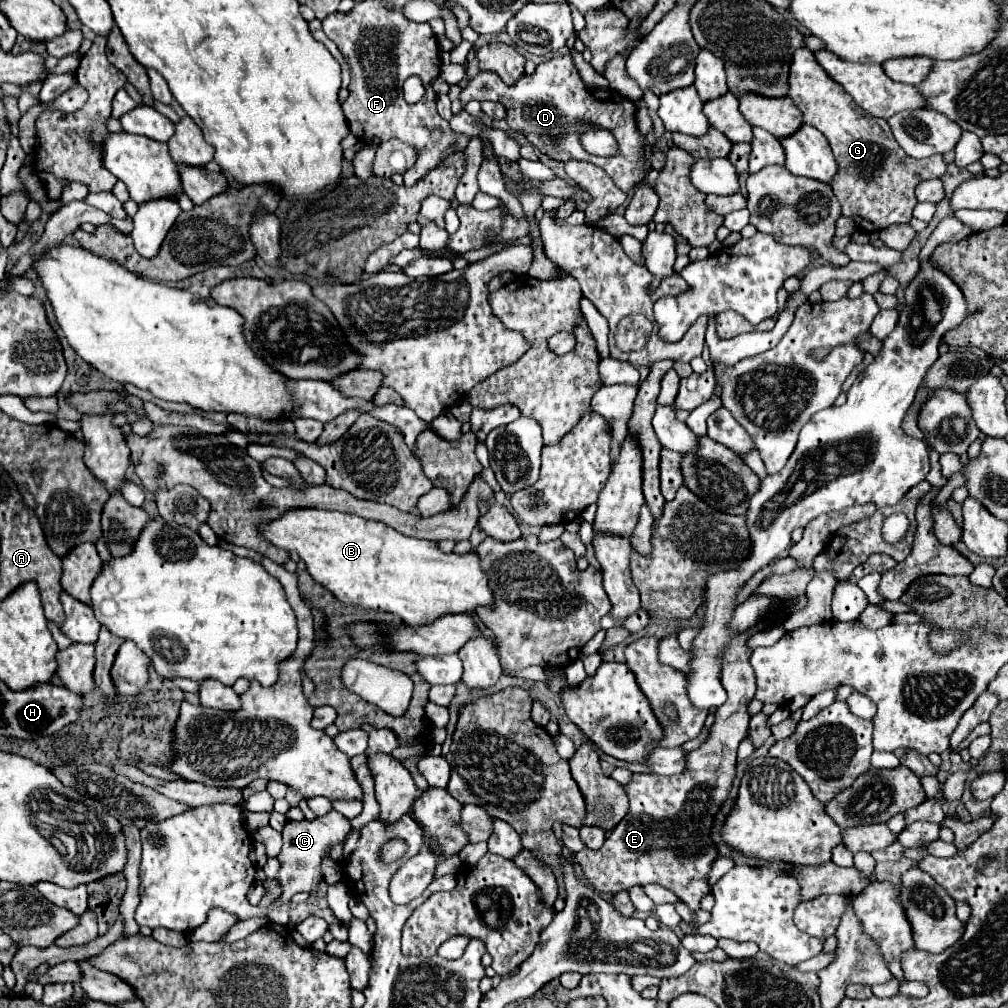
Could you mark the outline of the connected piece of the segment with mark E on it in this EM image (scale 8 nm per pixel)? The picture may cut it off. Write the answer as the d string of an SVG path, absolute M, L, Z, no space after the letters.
M750 633L742 637L742 641L734 641L734 649L726 653L726 661L722 663L722 685L728 693L728 699L724 705L716 709L714 725L710 727L708 739L694 751L686 753L686 769L678 775L664 777L658 773L636 773L632 775L632 781L626 785L626 793L630 799L628 815L612 829L608 839L600 849L584 849L576 855L576 863L584 869L588 881L592 887L600 893L614 895L618 891L626 891L630 885L648 885L658 883L666 889L670 889L680 901L684 901L692 911L700 909L700 901L704 895L710 893L708 875L712 869L712 863L718 857L718 849L712 841L712 825L714 815L720 811L722 803L730 797L734 773L736 773L736 749L740 741L746 737L750 715L746 713L748 703L754 699L754 671L750 665L750 651L746 649Z

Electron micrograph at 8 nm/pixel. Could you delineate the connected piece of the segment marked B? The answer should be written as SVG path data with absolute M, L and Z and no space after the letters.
M304 507L288 509L282 517L258 525L258 531L276 547L298 553L312 579L332 591L344 605L392 613L408 625L434 621L442 613L466 613L478 605L494 603L478 555L442 553L434 541L406 537L380 521Z

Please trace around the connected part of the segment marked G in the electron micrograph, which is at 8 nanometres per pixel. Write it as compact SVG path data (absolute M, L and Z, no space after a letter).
M806 47L796 49L792 55L790 75L788 75L788 97L802 111L804 123L816 127L828 139L828 143L832 147L832 153L834 153L836 163L838 163L838 171L836 171L834 179L830 181L830 185L832 185L834 195L838 197L838 201L842 205L842 215L852 217L856 221L856 227L860 231L868 231L868 233L882 231L894 223L910 223L912 211L918 205L918 201L914 197L914 187L924 179L934 179L934 177L944 175L946 163L944 163L942 155L914 159L908 153L904 153L904 149L896 143L888 123L880 117L866 113L860 105L856 105L854 99L848 93L844 93L842 87L838 87L828 77L828 73L824 73L824 69L814 61L814 53Z

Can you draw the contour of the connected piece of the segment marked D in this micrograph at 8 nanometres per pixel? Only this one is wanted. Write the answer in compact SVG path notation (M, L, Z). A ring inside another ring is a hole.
M556 57L550 61L542 61L534 75L524 75L522 79L516 81L516 85L506 87L502 79L492 71L482 71L478 73L468 87L464 87L460 101L466 105L470 99L476 101L502 101L506 107L506 121L512 131L520 131L522 135L528 137L532 147L536 147L540 153L546 153L548 157L554 157L558 161L570 161L570 159L584 159L590 163L596 163L602 167L612 181L616 183L618 189L628 193L634 187L634 181L642 177L642 165L638 165L640 157L640 145L642 139L638 137L638 127L634 119L634 105L630 99L620 95L618 91L612 91L610 87L606 89L588 89L580 75L578 69L572 63L572 57ZM572 121L594 121L596 125L610 129L612 135L618 141L618 155L610 159L602 159L596 155L590 155L582 149L578 143L576 131L572 127Z

